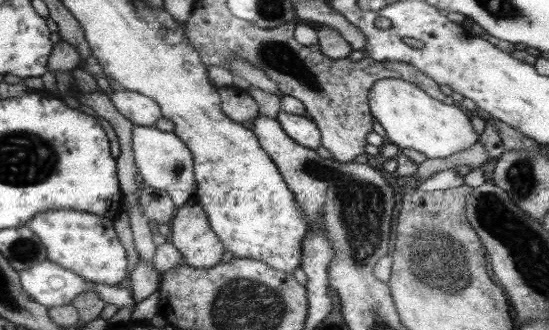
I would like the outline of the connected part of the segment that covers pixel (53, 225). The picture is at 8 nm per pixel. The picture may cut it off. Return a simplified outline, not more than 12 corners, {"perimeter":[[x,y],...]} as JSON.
{"perimeter":[[63,208],[25,226],[47,260],[112,286],[126,277],[111,217]]}

